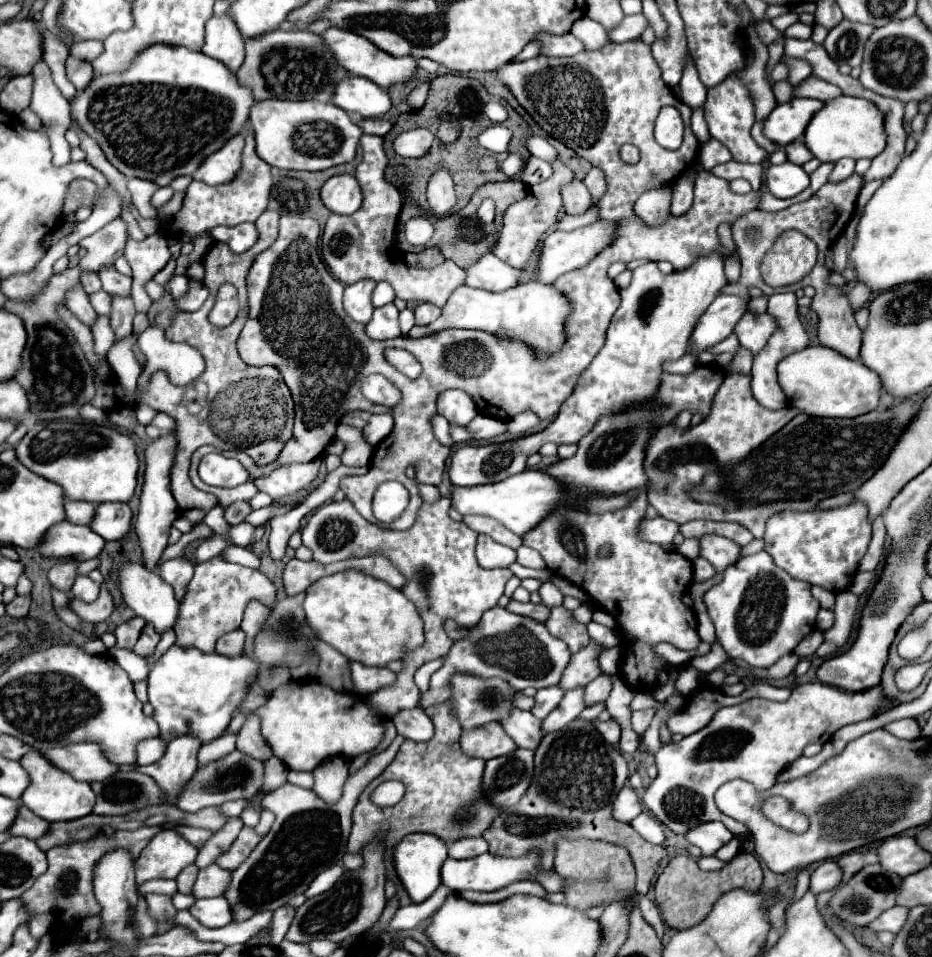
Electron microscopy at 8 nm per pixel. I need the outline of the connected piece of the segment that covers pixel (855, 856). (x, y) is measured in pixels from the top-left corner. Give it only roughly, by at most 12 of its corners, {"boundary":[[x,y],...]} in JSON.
{"boundary":[[852,851],[838,857],[844,879],[878,863],[876,853]]}

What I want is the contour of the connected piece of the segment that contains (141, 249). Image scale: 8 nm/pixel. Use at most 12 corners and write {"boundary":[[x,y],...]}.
{"boundary":[[160,229],[144,241],[128,239],[124,257],[134,271],[132,299],[148,313],[144,291],[172,257]]}

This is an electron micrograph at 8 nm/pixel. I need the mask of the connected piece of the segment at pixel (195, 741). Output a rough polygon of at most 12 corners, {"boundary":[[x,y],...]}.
{"boundary":[[180,735],[138,766],[176,797],[198,767],[198,737]]}

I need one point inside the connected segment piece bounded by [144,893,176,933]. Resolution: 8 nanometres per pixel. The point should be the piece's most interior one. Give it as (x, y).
(160, 906)

